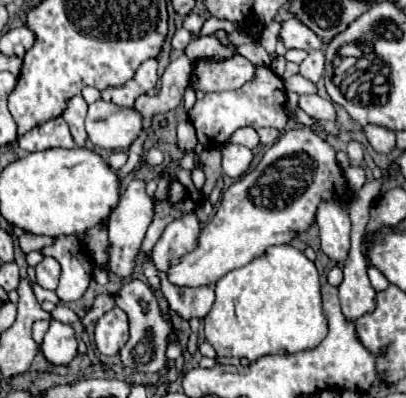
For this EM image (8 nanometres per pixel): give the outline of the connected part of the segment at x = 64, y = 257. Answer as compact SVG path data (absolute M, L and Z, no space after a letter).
M59 236L53 246L41 250L45 256L55 258L63 272L57 286L57 296L63 302L81 300L91 282L91 264L87 250L75 236Z

